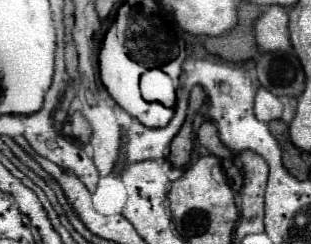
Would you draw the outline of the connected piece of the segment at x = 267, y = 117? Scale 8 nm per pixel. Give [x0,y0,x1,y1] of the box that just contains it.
[255,89,283,121]

